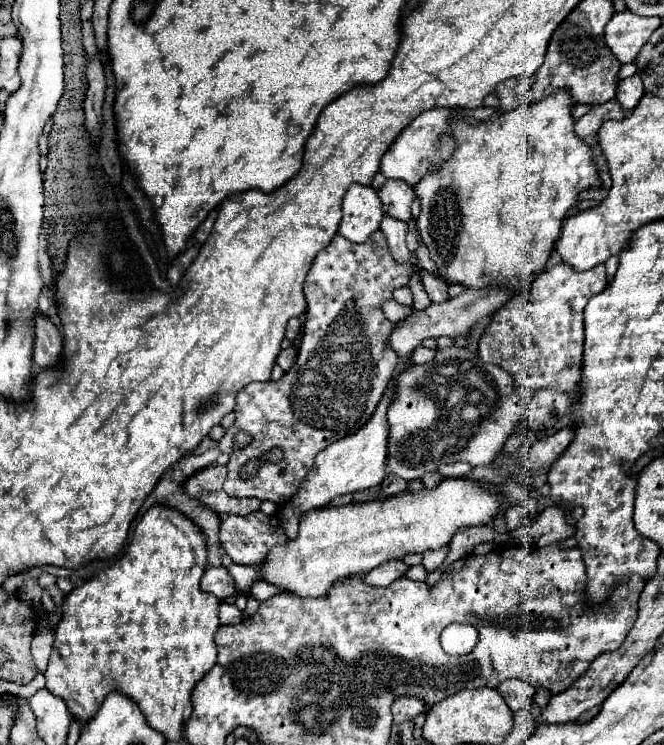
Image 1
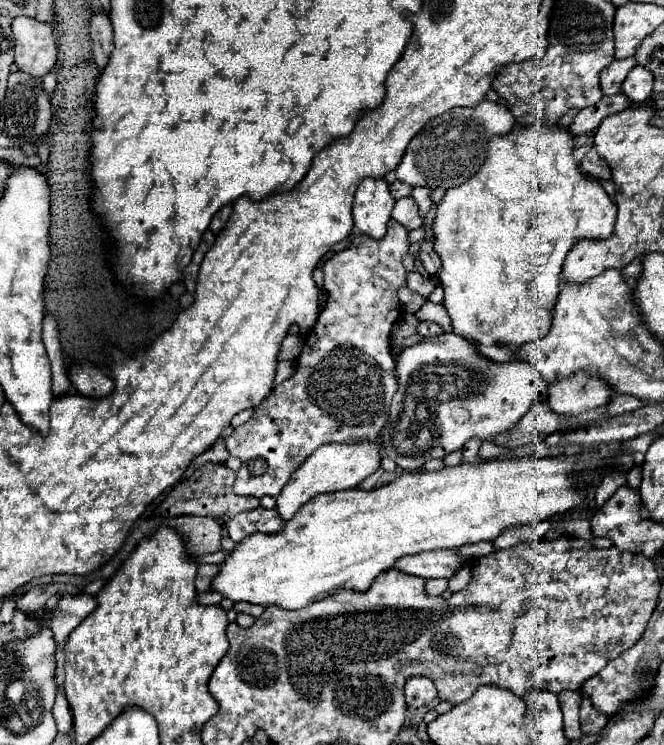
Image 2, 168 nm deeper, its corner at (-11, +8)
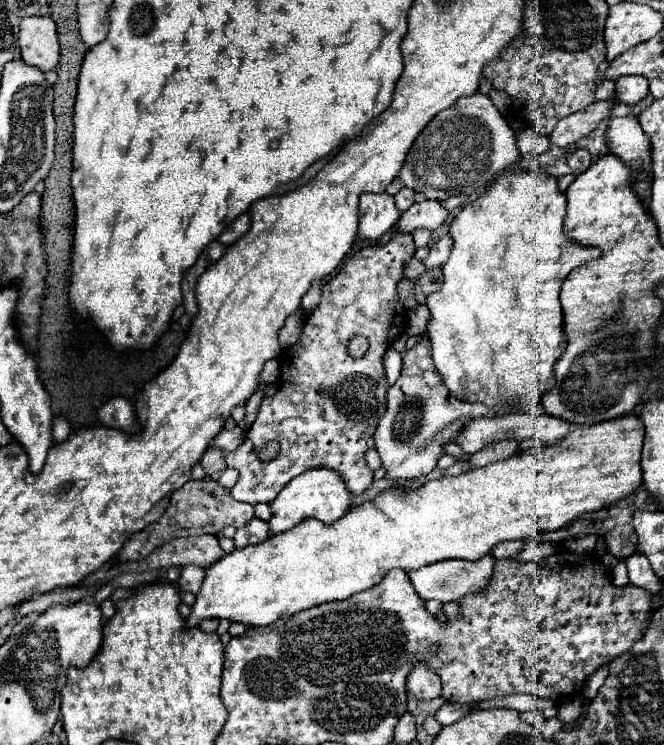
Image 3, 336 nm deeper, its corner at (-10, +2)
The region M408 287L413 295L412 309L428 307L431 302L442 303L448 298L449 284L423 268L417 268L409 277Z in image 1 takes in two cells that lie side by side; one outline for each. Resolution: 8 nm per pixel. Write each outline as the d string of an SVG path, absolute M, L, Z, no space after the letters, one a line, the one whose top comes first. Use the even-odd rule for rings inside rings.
M417 268L416 272L432 302L442 303L448 298L447 289L449 289L449 284L445 280L439 279L439 277L423 268Z
M412 272L409 279L410 281L408 283L408 287L411 289L411 293L413 295L413 305L411 305L411 308L416 310L418 308L421 309L428 307L432 301L429 299L429 296L423 287L423 283L421 283L421 278L418 277L417 272Z

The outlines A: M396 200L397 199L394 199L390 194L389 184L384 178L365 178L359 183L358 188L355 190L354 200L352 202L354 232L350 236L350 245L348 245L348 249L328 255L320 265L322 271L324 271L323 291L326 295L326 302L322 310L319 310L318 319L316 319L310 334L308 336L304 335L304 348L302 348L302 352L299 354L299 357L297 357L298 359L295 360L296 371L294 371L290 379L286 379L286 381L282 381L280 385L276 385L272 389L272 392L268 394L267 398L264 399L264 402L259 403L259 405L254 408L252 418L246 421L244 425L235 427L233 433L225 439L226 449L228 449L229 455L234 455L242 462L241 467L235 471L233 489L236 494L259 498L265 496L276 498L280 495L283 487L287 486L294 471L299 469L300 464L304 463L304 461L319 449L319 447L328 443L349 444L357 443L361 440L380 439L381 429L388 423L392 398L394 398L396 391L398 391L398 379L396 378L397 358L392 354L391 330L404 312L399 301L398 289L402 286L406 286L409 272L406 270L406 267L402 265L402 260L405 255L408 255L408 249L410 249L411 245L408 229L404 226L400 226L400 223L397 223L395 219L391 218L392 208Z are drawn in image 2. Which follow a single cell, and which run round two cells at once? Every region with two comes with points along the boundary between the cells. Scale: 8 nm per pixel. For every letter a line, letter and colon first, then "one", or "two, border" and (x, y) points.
A: two, border (390, 217), (386, 223), (385, 233), (380, 238), (376, 239), (363, 232), (354, 231)

